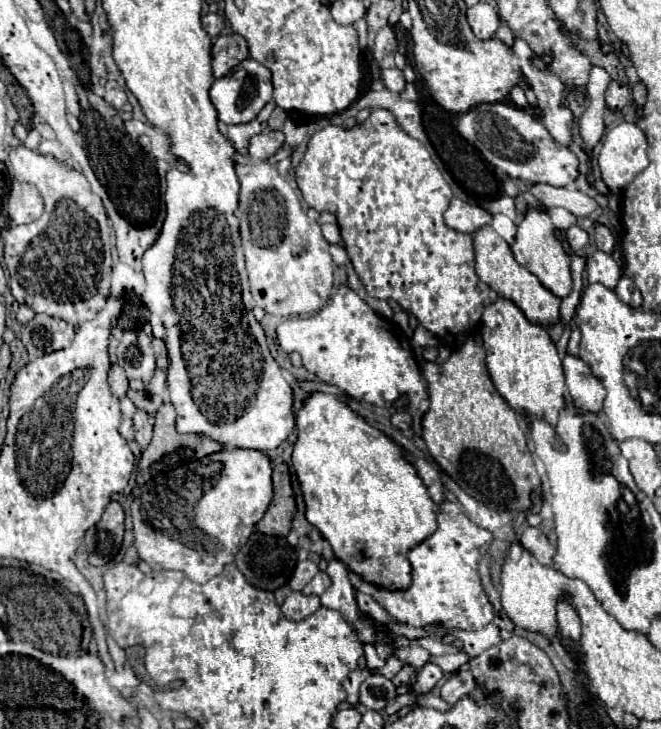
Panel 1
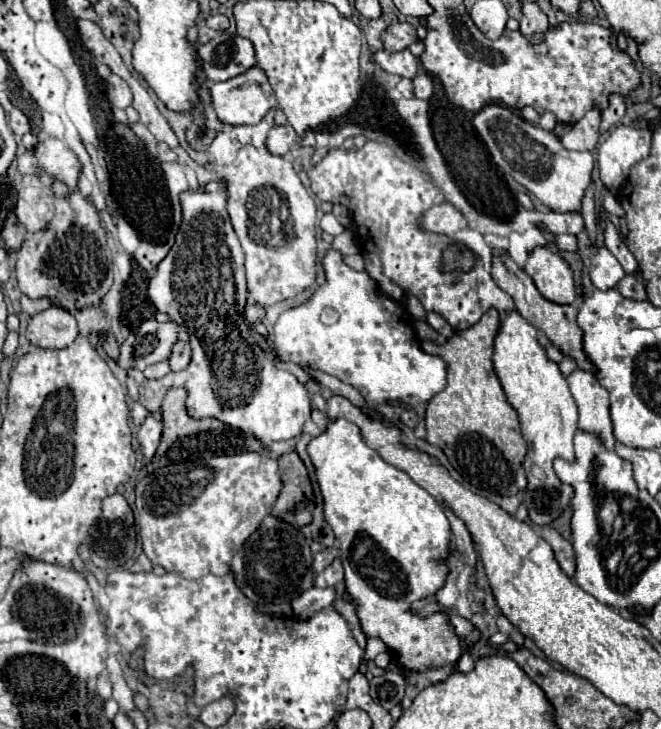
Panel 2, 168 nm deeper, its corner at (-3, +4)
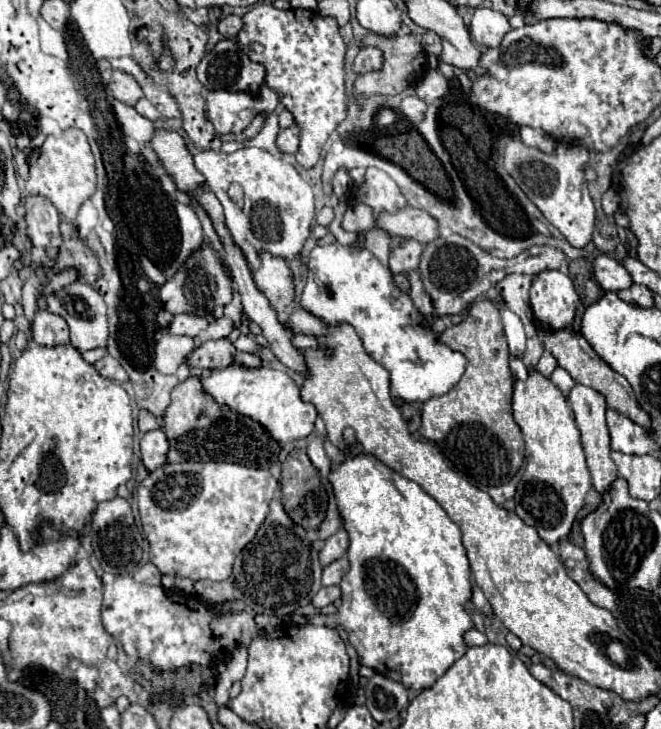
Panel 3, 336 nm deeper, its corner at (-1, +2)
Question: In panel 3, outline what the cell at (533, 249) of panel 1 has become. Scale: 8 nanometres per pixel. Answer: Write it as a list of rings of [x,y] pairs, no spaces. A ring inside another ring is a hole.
[[[546,270],[534,276],[532,288],[530,288],[530,308],[534,312],[534,320],[538,328],[546,328],[548,332],[570,328],[576,314],[576,302],[578,302],[578,294],[574,290],[574,284],[560,270]]]

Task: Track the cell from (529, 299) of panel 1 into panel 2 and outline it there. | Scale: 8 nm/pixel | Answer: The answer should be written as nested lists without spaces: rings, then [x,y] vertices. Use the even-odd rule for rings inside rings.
[[[504,254],[504,256],[492,256],[492,270],[490,270],[490,274],[492,274],[492,280],[494,280],[504,292],[508,292],[508,294],[514,298],[516,310],[518,310],[532,326],[536,326],[538,330],[542,330],[542,332],[548,336],[548,340],[550,340],[554,346],[558,346],[566,356],[572,356],[572,358],[576,360],[578,368],[584,368],[584,370],[588,370],[588,372],[594,372],[592,364],[588,362],[588,358],[584,356],[584,350],[582,350],[582,332],[580,332],[580,328],[578,328],[578,324],[576,324],[576,314],[578,314],[578,310],[574,310],[574,306],[570,306],[570,304],[556,304],[556,302],[550,302],[548,298],[544,298],[544,296],[540,294],[540,290],[536,288],[534,280],[526,274],[526,270],[522,270],[508,254]]]

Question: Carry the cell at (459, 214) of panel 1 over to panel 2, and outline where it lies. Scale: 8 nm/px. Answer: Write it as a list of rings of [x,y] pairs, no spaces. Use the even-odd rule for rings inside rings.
[[[444,202],[444,204],[438,204],[436,208],[430,208],[422,216],[422,226],[436,234],[454,236],[458,230],[464,230],[468,226],[468,220],[458,208]]]

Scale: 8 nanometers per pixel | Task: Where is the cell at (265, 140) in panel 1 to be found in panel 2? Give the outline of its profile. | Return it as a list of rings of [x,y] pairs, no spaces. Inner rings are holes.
[[[274,126],[274,128],[268,132],[266,148],[268,148],[270,154],[284,156],[296,140],[298,140],[298,134],[294,132],[292,126]]]

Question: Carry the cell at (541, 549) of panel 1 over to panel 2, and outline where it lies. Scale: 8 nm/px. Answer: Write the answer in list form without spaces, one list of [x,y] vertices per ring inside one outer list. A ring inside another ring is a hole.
[[[542,526],[540,528],[540,536],[552,546],[554,550],[554,558],[560,564],[560,568],[572,576],[574,574],[574,552],[572,552],[572,544],[568,540],[564,540],[552,526]]]

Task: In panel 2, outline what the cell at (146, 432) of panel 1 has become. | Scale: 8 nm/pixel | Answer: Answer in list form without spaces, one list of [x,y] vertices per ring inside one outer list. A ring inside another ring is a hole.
[[[148,416],[144,420],[144,424],[138,430],[138,442],[140,442],[140,450],[142,454],[150,460],[160,444],[160,436],[162,436],[162,422],[154,420],[152,416]]]

